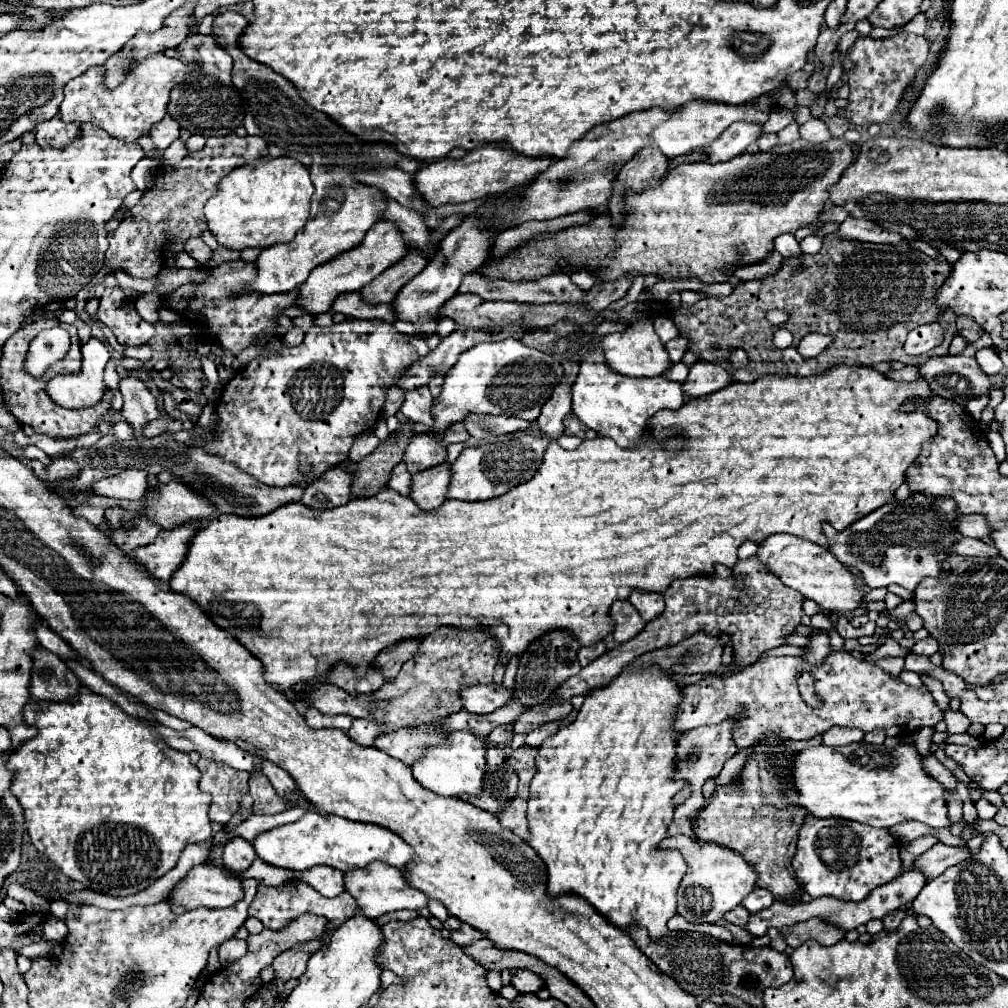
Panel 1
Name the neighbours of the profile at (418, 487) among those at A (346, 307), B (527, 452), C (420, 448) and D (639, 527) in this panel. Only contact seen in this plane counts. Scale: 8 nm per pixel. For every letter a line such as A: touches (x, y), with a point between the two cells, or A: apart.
A: apart
B: touches (448, 482)
C: touches (428, 468)
D: touches (420, 508)

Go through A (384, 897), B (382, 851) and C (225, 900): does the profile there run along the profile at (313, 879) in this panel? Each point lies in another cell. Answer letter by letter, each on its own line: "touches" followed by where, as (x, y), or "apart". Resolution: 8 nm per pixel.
A: touches (343, 882)
B: touches (320, 865)
C: apart

